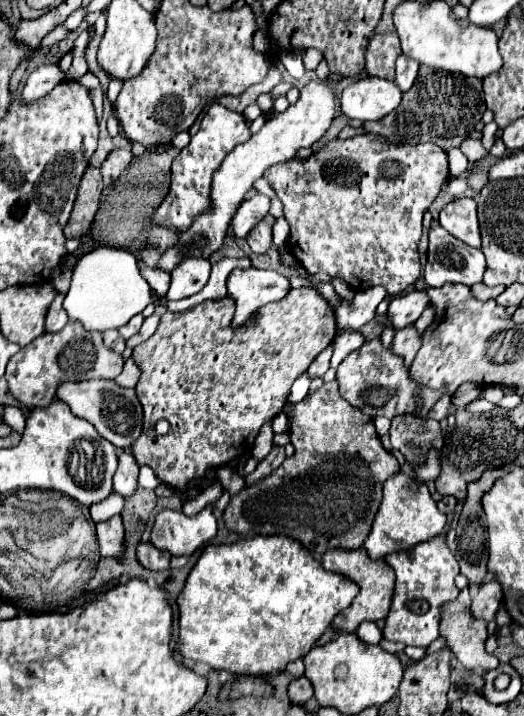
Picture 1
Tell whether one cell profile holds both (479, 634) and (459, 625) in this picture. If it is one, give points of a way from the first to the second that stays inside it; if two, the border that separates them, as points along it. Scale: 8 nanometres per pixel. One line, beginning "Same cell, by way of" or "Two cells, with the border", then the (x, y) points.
Same cell, by way of (467, 632)

